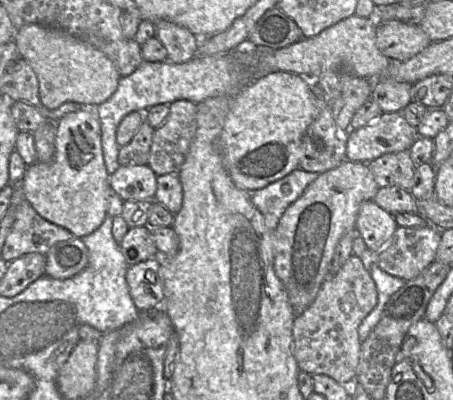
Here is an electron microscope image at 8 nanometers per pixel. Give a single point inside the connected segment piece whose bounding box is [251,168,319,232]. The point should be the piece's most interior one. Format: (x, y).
(272, 201)

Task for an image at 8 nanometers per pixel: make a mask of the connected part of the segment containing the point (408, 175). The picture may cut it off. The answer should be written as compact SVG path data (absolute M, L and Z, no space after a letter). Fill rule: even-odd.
M410 150L385 154L368 166L379 188L396 186L411 190L417 166L411 159Z

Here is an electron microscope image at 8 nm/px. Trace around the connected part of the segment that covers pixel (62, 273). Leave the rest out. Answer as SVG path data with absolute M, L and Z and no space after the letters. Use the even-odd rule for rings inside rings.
M81 238L59 241L45 254L45 275L68 279L80 273L88 263L88 251Z

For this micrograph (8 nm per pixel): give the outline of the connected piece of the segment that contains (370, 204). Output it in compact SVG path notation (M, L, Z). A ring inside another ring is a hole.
M371 200L362 204L356 220L355 231L357 235L364 239L369 250L379 253L389 243L397 227L394 215L382 209L374 200Z

